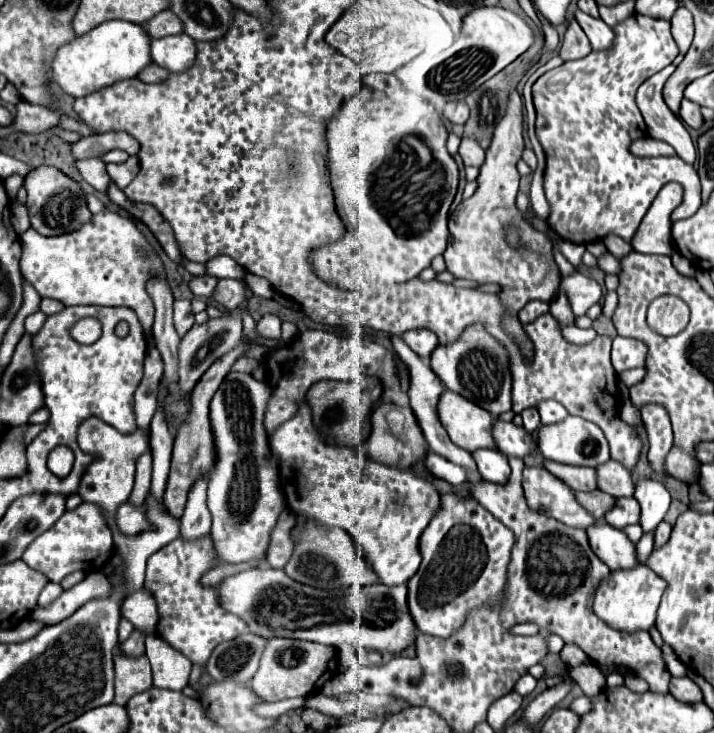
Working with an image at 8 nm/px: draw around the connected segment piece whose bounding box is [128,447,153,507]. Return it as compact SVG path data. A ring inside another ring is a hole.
M149 447L137 459L134 487L128 499L136 507L142 505L145 497L149 495L149 489L151 489L151 465L153 465L153 457L151 457L151 447Z

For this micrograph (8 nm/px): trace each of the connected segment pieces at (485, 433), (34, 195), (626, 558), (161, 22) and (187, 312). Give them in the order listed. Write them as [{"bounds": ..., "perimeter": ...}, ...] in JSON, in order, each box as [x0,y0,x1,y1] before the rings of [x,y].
[{"bounds":[437,391,495,453],"perimeter":[[[443,391],[437,403],[437,415],[447,435],[451,435],[451,441],[461,449],[471,453],[487,447],[495,449],[491,437],[491,427],[495,421],[493,415],[465,397],[459,397],[453,391]]]},{"bounds":[25,167,91,237],"perimeter":[[[55,167],[33,169],[25,179],[25,189],[27,189],[27,209],[31,217],[31,227],[45,237],[75,231],[83,223],[87,223],[87,219],[91,219],[91,211],[87,211],[81,187],[61,171],[55,171]]]},{"bounds":[585,523,637,569],"perimeter":[[[595,523],[593,527],[587,527],[585,533],[593,553],[609,569],[631,569],[637,565],[635,543],[631,543],[621,529],[607,523]]]},{"bounds":[143,11,183,39],"perimeter":[[[161,11],[155,17],[151,17],[147,23],[143,23],[143,29],[151,39],[167,37],[167,35],[177,35],[183,33],[183,27],[179,23],[179,17],[173,11]]]},{"bounds":[173,299,195,337],"perimeter":[[[185,299],[175,301],[175,305],[173,305],[173,323],[175,323],[175,329],[177,329],[179,337],[183,337],[195,325],[193,311],[191,311],[191,301],[185,301]]]}]

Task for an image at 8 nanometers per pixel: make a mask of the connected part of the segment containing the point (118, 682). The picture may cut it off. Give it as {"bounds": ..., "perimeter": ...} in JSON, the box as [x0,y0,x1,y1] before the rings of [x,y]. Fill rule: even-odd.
{"bounds":[115,651,153,705],"perimeter":[[[115,651],[115,703],[127,705],[127,701],[153,685],[151,665],[147,655],[129,657]]]}

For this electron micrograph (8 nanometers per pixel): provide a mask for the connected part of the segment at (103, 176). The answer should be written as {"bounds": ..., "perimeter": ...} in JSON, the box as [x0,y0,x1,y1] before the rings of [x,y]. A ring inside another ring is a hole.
{"bounds":[75,157,111,191],"perimeter":[[[95,157],[81,159],[81,161],[75,161],[75,167],[91,187],[95,187],[97,191],[107,191],[111,179],[109,179],[109,175],[105,171],[105,163],[101,159],[95,159]]]}

